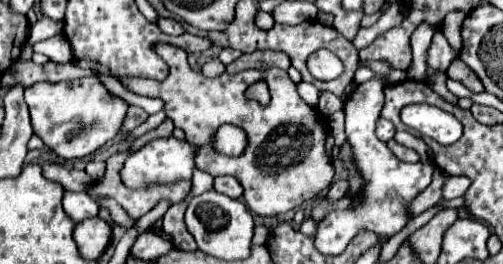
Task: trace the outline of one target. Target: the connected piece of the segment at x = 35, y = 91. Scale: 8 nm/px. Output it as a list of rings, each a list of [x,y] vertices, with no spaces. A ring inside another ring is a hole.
[[[95,76],[57,84],[37,82],[25,88],[23,96],[31,112],[33,132],[61,158],[81,158],[95,152],[107,140],[117,136],[127,114],[127,102],[111,94]]]

